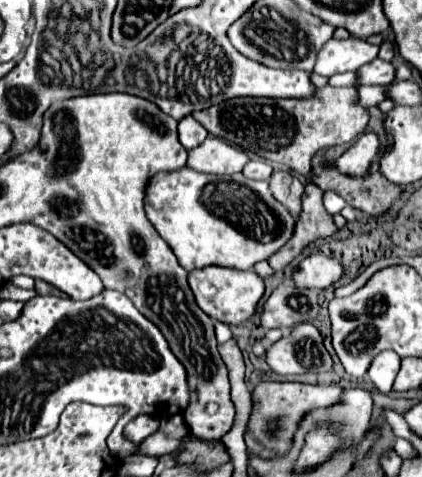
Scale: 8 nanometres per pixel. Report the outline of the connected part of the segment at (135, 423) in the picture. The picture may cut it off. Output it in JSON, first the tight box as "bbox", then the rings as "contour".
{"bbox":[123,416,159,444],"contour":[[[137,416],[135,420],[131,420],[125,430],[123,430],[123,436],[133,442],[133,444],[139,444],[143,442],[147,436],[155,434],[159,430],[159,420],[153,418],[153,416]]]}

